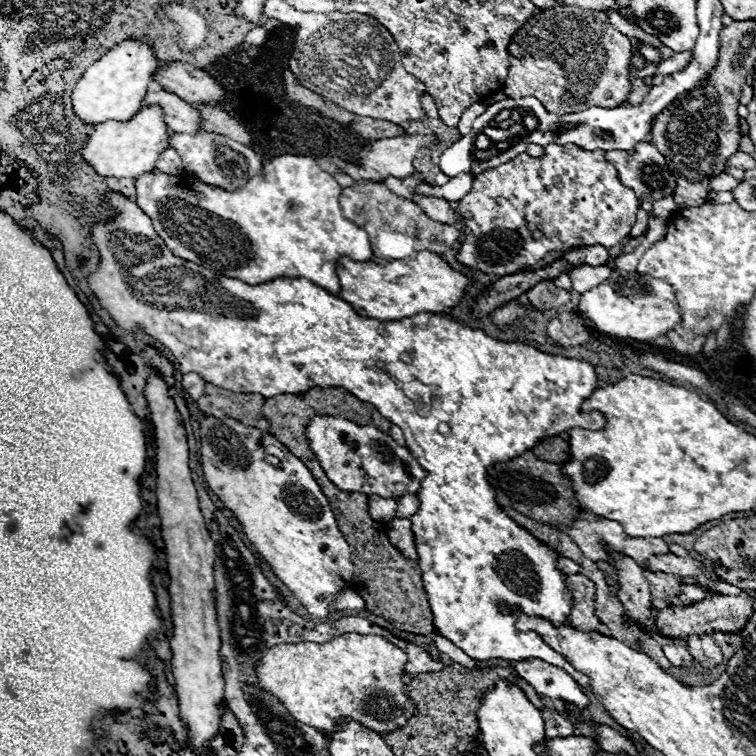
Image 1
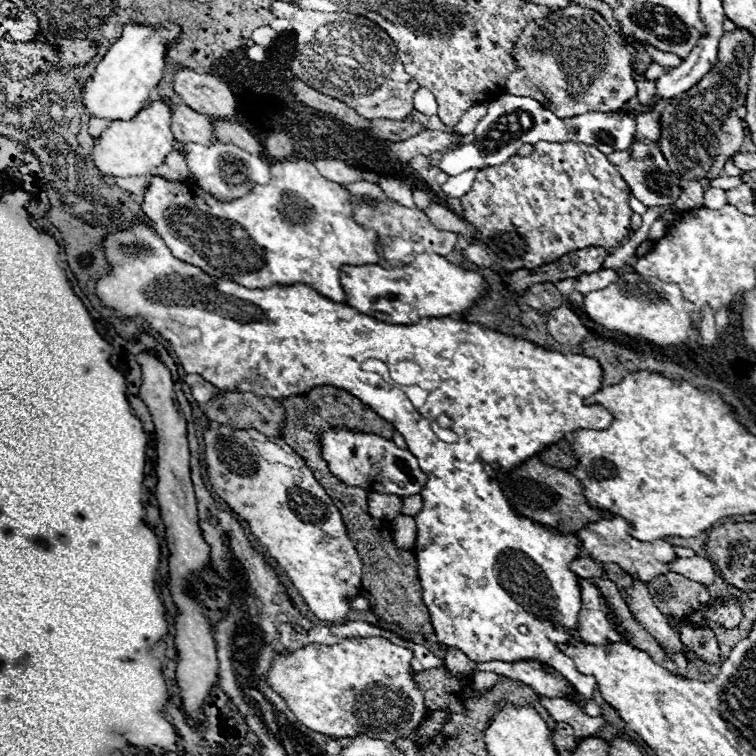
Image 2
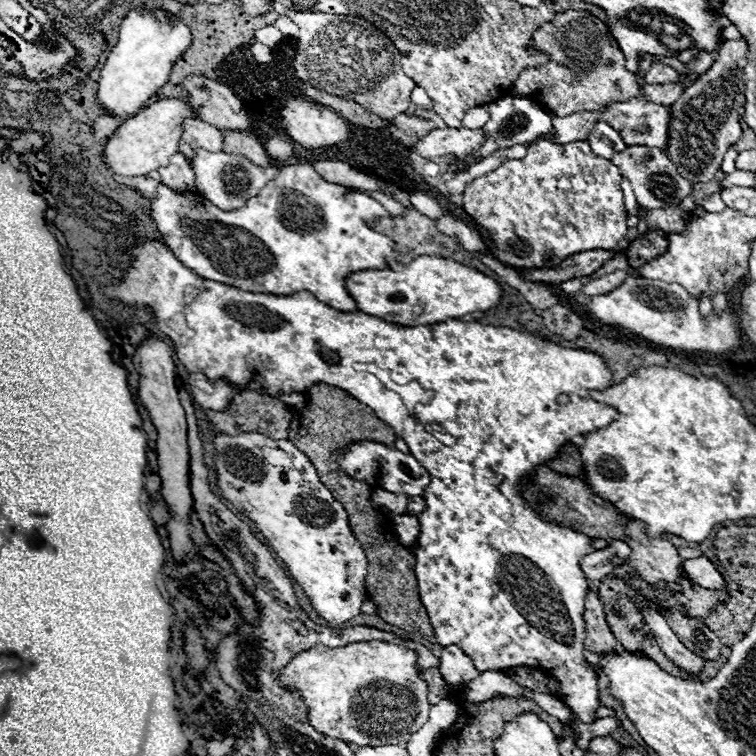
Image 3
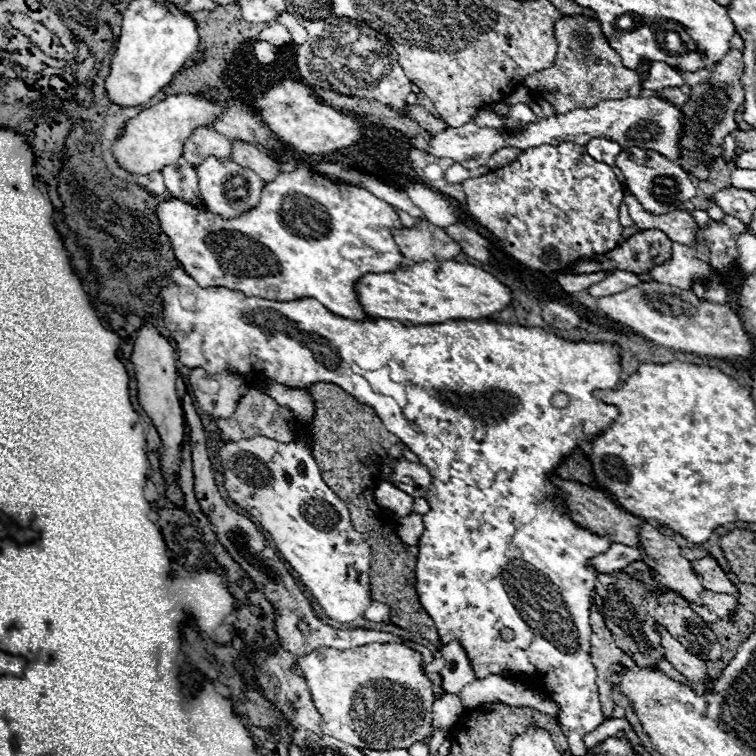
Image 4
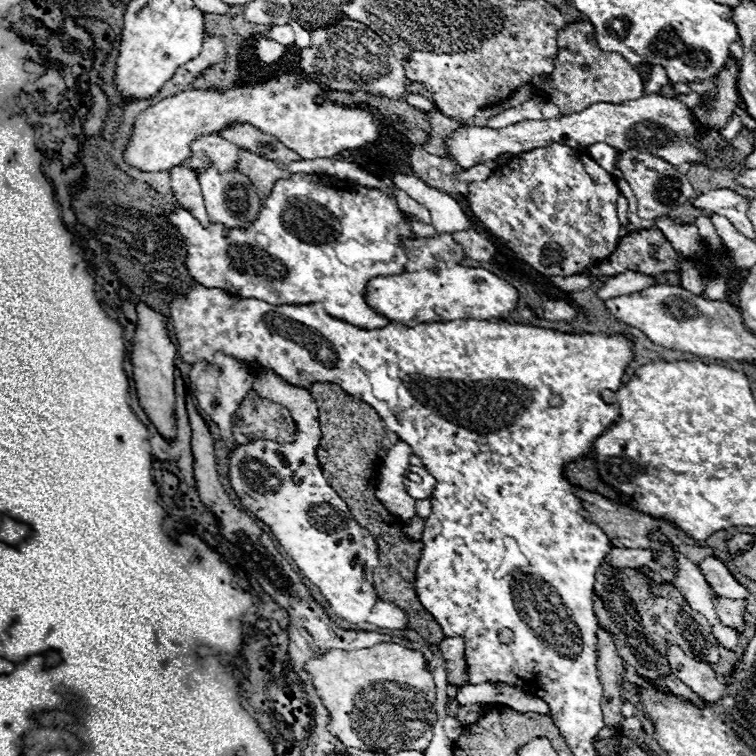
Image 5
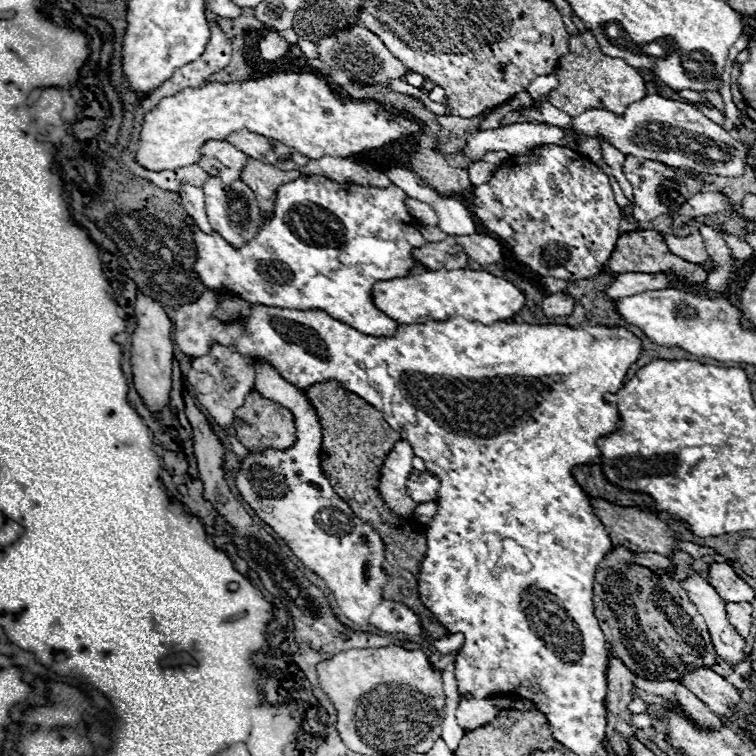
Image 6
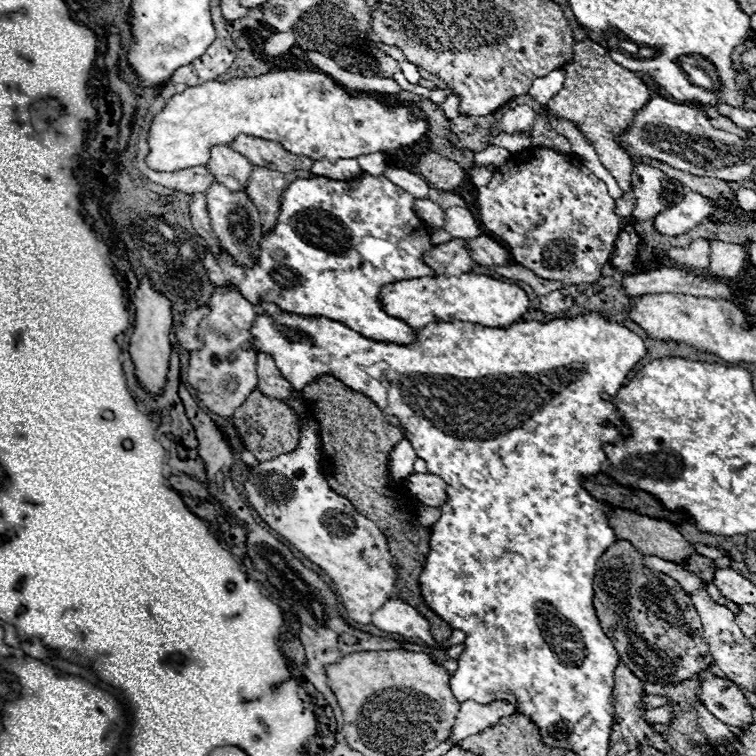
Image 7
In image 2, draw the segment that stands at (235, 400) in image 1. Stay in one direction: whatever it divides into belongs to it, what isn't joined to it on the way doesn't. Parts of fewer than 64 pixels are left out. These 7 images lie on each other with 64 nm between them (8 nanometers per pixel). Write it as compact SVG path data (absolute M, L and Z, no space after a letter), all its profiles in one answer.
M222 392L220 398L206 402L204 414L210 420L230 424L234 428L256 428L266 436L280 436L284 420L284 408L278 400L236 392Z

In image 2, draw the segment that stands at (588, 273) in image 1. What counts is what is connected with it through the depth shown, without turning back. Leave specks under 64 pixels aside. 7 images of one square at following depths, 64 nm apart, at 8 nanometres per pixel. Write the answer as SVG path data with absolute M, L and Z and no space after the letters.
M602 268L598 272L590 272L590 274L582 274L576 278L576 292L580 294L588 294L592 290L600 290L606 288L610 282L614 282L618 278L618 274L610 268Z

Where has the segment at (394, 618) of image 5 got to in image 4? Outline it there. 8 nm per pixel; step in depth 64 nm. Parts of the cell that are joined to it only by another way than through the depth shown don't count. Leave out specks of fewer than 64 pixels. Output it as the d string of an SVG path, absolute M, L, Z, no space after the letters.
M370 602L370 606L366 608L366 612L364 612L364 618L368 618L368 620L374 620L374 622L390 622L388 620L388 608L386 608L386 604L378 604L378 602Z

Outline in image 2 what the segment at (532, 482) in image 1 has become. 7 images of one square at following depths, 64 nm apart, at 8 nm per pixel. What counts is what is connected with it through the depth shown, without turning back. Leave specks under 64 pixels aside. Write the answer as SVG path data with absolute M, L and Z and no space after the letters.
M536 456L518 464L510 472L500 472L498 482L508 482L508 484L502 484L506 498L522 516L536 520L540 524L554 526L562 532L576 532L582 526L604 518L604 514L600 510L588 506L588 502L582 494L580 482L572 474L562 472L560 468L554 468L554 466L542 464Z

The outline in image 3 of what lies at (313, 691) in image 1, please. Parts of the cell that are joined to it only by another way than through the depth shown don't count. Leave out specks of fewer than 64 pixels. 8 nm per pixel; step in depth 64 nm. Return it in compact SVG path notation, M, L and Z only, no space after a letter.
M354 642L342 648L314 646L306 652L300 652L290 660L286 668L280 672L280 686L288 690L300 692L308 708L308 724L318 732L338 738L342 742L354 742L360 746L390 746L390 744L406 744L414 732L422 728L428 720L430 702L428 702L428 686L420 678L416 670L416 652L404 646L396 646L390 642Z

